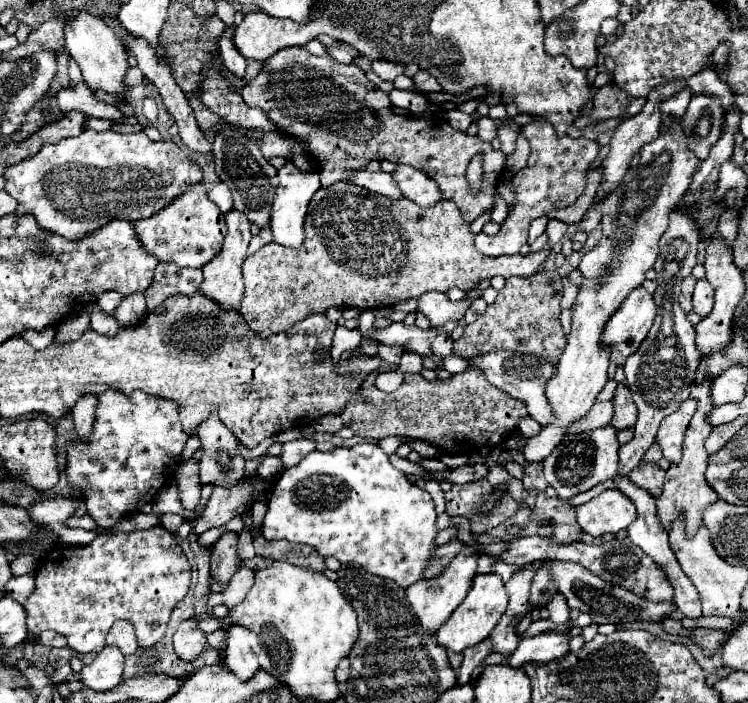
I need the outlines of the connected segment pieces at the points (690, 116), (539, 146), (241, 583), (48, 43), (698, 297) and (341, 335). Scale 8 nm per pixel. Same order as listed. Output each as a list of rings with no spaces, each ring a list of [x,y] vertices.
[[[694,94],[684,114],[684,132],[688,134],[690,150],[704,160],[710,148],[718,142],[722,130],[724,108],[720,96]]]
[[[532,120],[526,126],[520,126],[520,136],[524,136],[532,148],[528,166],[514,174],[510,180],[516,200],[508,208],[506,220],[500,224],[500,232],[496,236],[476,234],[476,248],[480,254],[502,256],[502,254],[518,254],[520,246],[528,242],[530,222],[538,216],[546,216],[556,208],[564,208],[576,202],[576,198],[584,192],[588,182],[588,170],[598,156],[598,144],[588,138],[556,138],[552,126],[546,122]]]
[[[241,567],[232,577],[227,589],[221,593],[212,592],[208,598],[208,608],[223,604],[229,609],[240,604],[254,584],[255,572]]]
[[[60,18],[56,20],[48,20],[44,24],[40,24],[38,28],[34,28],[28,34],[28,40],[18,44],[14,50],[8,50],[2,54],[2,62],[10,62],[16,60],[20,56],[28,56],[32,52],[40,52],[40,50],[50,50],[56,52],[60,46],[64,46],[64,22],[60,22]]]
[[[698,280],[694,288],[694,312],[700,316],[708,316],[712,312],[712,302],[714,302],[714,290],[706,280]]]
[[[338,326],[334,335],[331,346],[331,355],[334,362],[340,360],[340,356],[344,351],[353,350],[354,354],[361,354],[360,342],[362,334],[359,329],[349,330]]]

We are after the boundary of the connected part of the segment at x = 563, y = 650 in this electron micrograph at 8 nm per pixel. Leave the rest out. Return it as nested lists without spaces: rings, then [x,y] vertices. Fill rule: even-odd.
[[[570,628],[562,632],[546,630],[532,638],[520,640],[508,664],[520,668],[526,662],[550,662],[568,654],[568,644],[570,644]]]

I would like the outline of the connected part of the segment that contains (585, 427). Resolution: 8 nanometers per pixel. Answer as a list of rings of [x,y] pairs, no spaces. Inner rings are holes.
[[[596,402],[588,414],[580,420],[574,420],[568,428],[566,428],[566,436],[570,434],[582,434],[582,432],[592,432],[596,428],[602,428],[602,426],[608,426],[610,420],[612,420],[612,402]]]

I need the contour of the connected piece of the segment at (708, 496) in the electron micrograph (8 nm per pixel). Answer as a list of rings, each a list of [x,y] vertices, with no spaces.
[[[708,380],[700,386],[692,386],[690,390],[690,396],[696,398],[698,402],[698,410],[696,414],[692,416],[692,422],[686,430],[686,438],[684,438],[684,450],[682,450],[682,460],[674,466],[670,466],[666,470],[666,480],[664,480],[664,490],[660,494],[660,498],[656,500],[656,506],[658,506],[658,514],[660,514],[660,522],[664,522],[664,528],[668,530],[668,526],[672,524],[672,520],[676,518],[676,514],[682,514],[686,518],[686,530],[688,530],[688,536],[692,536],[698,528],[698,524],[702,522],[702,512],[708,504],[716,502],[718,494],[708,486],[706,478],[704,478],[704,472],[706,472],[706,464],[708,464],[708,452],[704,448],[704,440],[708,438],[710,434],[710,426],[704,422],[704,414],[708,414],[708,410],[712,410],[712,402],[708,402]]]

